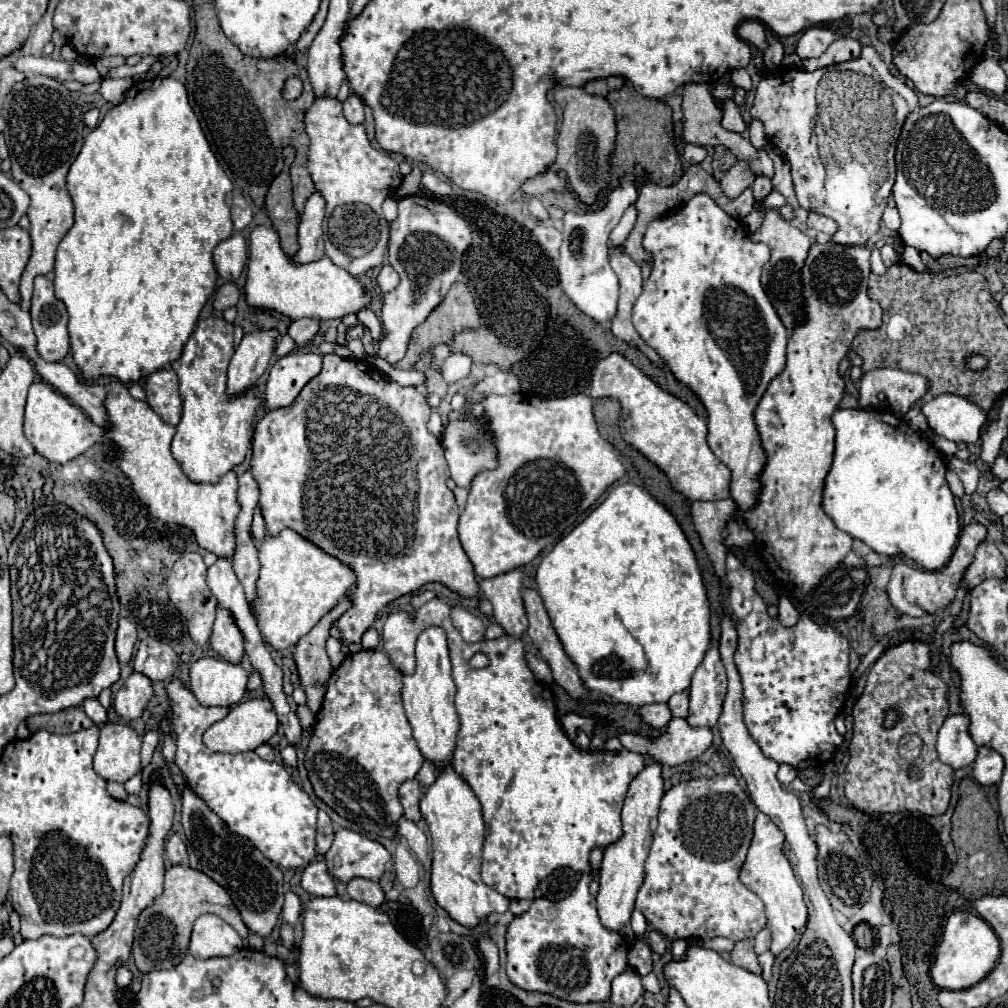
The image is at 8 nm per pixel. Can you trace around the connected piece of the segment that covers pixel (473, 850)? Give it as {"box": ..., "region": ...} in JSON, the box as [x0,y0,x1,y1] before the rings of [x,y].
{"box":[421,766,509,928],"region":[[[443,766],[437,780],[427,788],[421,802],[421,814],[427,820],[433,844],[433,870],[431,892],[435,902],[449,912],[459,924],[473,928],[491,912],[503,914],[509,908],[509,898],[501,896],[493,888],[481,882],[481,850],[485,840],[485,822],[477,796],[471,786],[455,772],[455,768]]]}

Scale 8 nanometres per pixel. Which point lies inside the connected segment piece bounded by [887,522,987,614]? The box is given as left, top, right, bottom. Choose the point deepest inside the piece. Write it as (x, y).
(911, 588)

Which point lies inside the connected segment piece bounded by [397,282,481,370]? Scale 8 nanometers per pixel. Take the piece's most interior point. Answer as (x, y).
(457, 311)

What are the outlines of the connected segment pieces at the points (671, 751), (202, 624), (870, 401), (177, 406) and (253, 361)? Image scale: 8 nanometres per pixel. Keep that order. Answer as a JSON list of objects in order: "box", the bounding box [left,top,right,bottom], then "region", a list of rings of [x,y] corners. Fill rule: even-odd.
[{"box":[619,718,713,766],"region":[[[673,718],[655,740],[627,732],[619,736],[619,742],[631,752],[651,754],[659,764],[677,766],[701,756],[713,744],[713,732],[711,728],[693,728],[685,718]]]},{"box":[167,552,217,646],"region":[[[189,552],[189,554],[181,556],[173,564],[171,574],[167,578],[169,598],[179,608],[179,612],[187,618],[187,630],[189,630],[191,638],[201,646],[207,644],[207,640],[209,640],[209,634],[211,634],[211,628],[213,628],[213,620],[215,620],[215,612],[217,612],[217,600],[211,594],[205,578],[207,578],[207,566],[205,566],[201,554],[197,554],[197,552]]]},{"box":[859,368,927,418],"region":[[[877,368],[863,374],[859,386],[861,408],[875,408],[875,398],[879,392],[883,392],[891,402],[895,416],[903,418],[911,404],[925,396],[927,380],[919,374],[897,368]]]},{"box":[145,370,183,426],"region":[[[157,370],[145,380],[147,404],[169,424],[177,426],[183,414],[183,398],[179,394],[179,380],[173,370]]]},{"box":[227,330,277,394],"region":[[[257,330],[243,336],[229,364],[227,392],[241,394],[261,378],[275,352],[277,338],[277,330]]]}]

